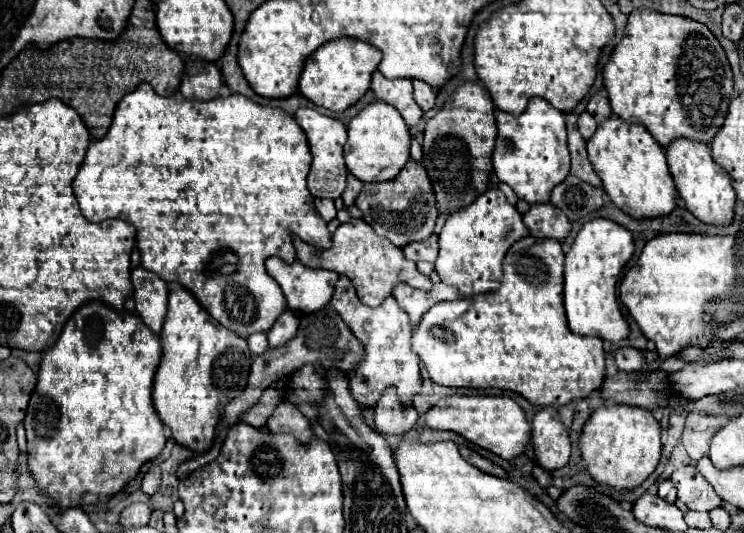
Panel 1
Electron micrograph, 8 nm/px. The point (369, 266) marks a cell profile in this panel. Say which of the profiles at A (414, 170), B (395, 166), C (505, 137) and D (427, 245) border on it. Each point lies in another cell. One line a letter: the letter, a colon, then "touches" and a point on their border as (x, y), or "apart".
A: touches (379, 235)
B: apart
C: apart
D: touches (408, 258)

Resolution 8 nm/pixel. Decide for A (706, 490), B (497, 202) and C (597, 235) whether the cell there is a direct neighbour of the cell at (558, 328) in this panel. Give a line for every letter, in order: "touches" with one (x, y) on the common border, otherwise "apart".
A: apart
B: touches (491, 291)
C: touches (580, 334)

